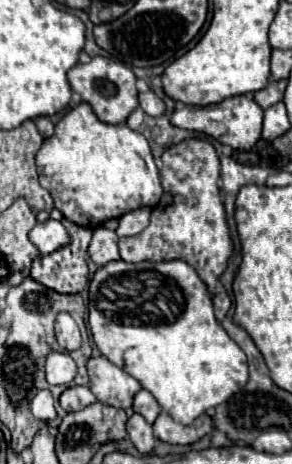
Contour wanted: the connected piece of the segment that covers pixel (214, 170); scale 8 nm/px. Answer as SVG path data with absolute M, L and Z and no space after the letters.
M185 139L173 147L169 147L163 157L161 167L161 183L163 183L163 199L159 203L161 209L153 209L151 223L139 235L121 237L119 251L123 261L173 261L181 259L191 267L197 267L201 279L205 279L215 305L215 315L219 321L227 315L231 307L231 299L223 289L219 277L223 275L227 261L233 253L231 231L225 219L225 207L219 197L219 157L215 147L203 139Z

